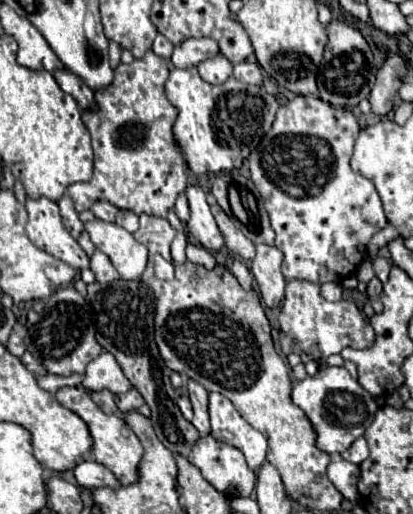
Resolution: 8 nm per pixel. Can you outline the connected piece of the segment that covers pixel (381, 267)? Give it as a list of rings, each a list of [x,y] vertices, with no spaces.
[[[375,257],[373,269],[375,269],[375,277],[381,283],[385,283],[387,281],[387,275],[389,275],[389,269],[391,269],[391,261],[389,259],[381,259],[381,257]]]

